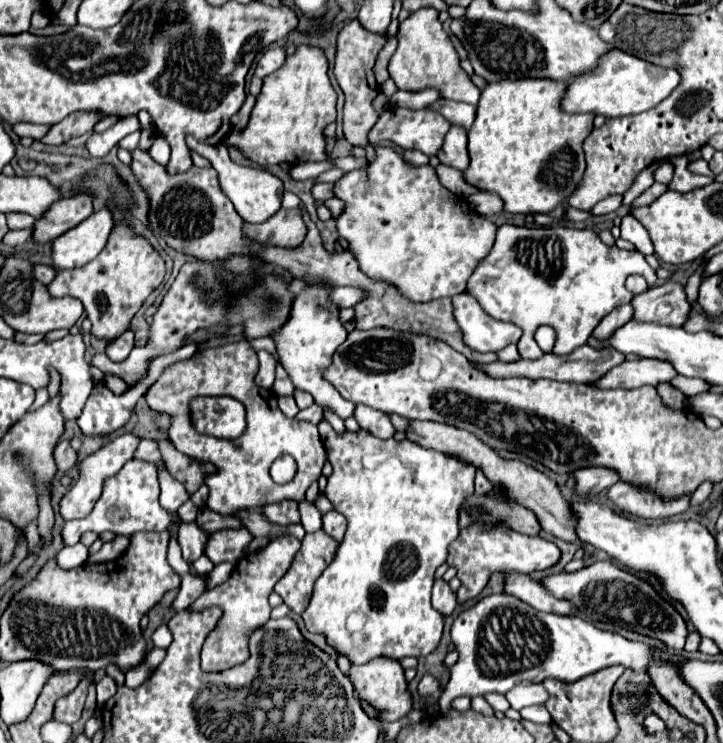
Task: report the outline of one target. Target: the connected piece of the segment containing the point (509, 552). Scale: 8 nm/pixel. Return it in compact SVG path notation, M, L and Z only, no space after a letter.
M466 526L460 530L458 538L448 548L446 564L454 566L458 570L458 578L462 582L460 590L456 592L458 604L464 604L466 600L478 596L482 588L488 584L490 576L494 572L522 572L530 574L534 570L546 570L552 564L556 564L560 558L560 550L556 544L546 542L542 538L532 538L526 534L520 534L516 530L508 530L508 526Z

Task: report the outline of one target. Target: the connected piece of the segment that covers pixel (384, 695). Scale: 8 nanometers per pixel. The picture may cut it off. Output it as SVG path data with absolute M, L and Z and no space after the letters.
M374 658L366 664L350 664L348 678L352 680L356 694L364 700L368 700L374 708L382 710L382 720L394 722L404 718L412 710L410 692L406 688L406 678L400 662L392 662L392 658Z

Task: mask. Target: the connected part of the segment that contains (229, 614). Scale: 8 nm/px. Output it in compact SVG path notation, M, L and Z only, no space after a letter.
M282 536L272 540L262 552L256 554L246 554L234 568L232 576L216 586L210 592L204 592L188 610L190 612L200 612L208 606L220 606L222 618L220 624L216 624L216 630L208 634L204 648L202 648L202 670L206 672L220 672L228 670L232 666L238 666L250 658L248 650L248 638L256 628L264 626L264 622L270 620L270 604L268 596L274 588L274 584L286 574L294 554L300 550L300 540L294 536Z

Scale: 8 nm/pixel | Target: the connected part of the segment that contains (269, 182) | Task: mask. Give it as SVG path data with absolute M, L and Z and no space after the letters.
M192 135L186 136L186 143L190 149L210 160L212 168L218 172L220 188L232 200L232 204L238 210L238 214L242 216L242 220L252 222L252 224L266 222L274 212L280 210L282 192L284 192L284 190L280 190L282 180L276 178L272 172L268 172L264 168L250 168L250 166L234 164L226 150L218 150L218 146L208 146L208 144L197 142Z

